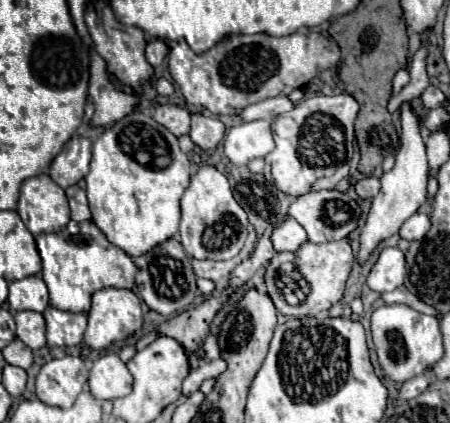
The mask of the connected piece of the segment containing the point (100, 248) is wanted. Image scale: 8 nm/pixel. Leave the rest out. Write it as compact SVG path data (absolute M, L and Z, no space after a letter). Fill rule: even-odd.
M85 221L79 229L79 235L43 233L35 237L39 255L43 259L43 281L49 289L49 303L61 311L87 313L91 309L91 295L103 287L131 289L135 285L135 263L119 247L107 241L105 233L93 223Z

